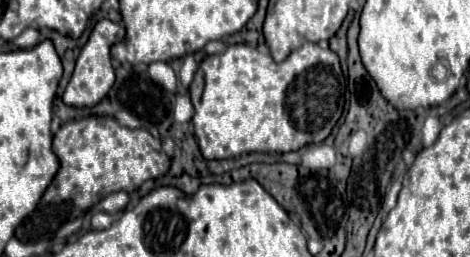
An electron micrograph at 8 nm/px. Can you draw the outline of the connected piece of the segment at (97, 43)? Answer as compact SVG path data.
M100 19L86 45L82 47L78 59L76 59L76 67L74 67L74 73L72 73L72 79L62 95L62 101L66 105L74 105L74 107L92 107L96 105L102 97L106 97L106 93L110 91L110 87L114 85L114 69L112 69L112 63L110 63L110 47L118 41L122 41L126 35L124 27L120 23L114 23L110 19Z

